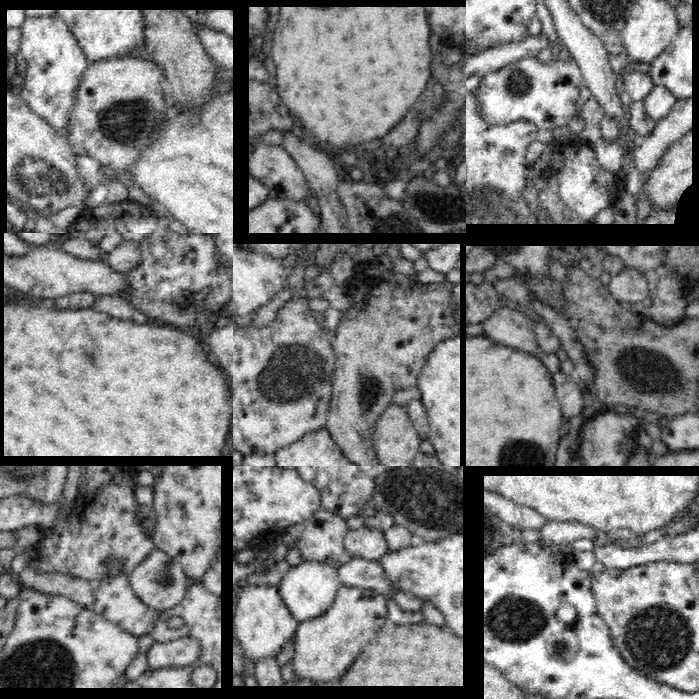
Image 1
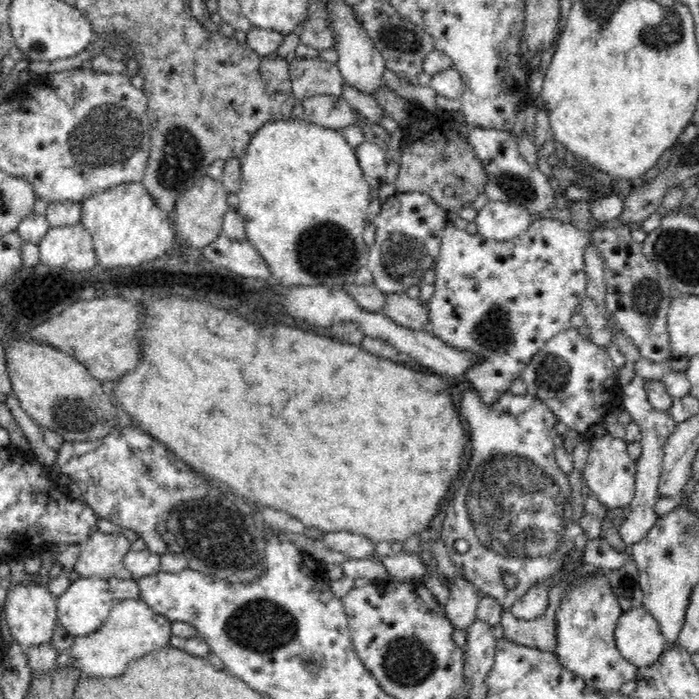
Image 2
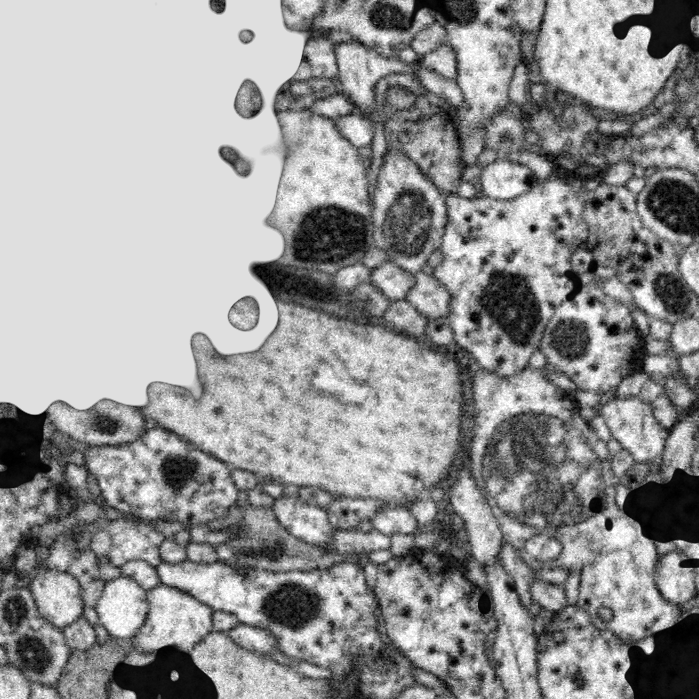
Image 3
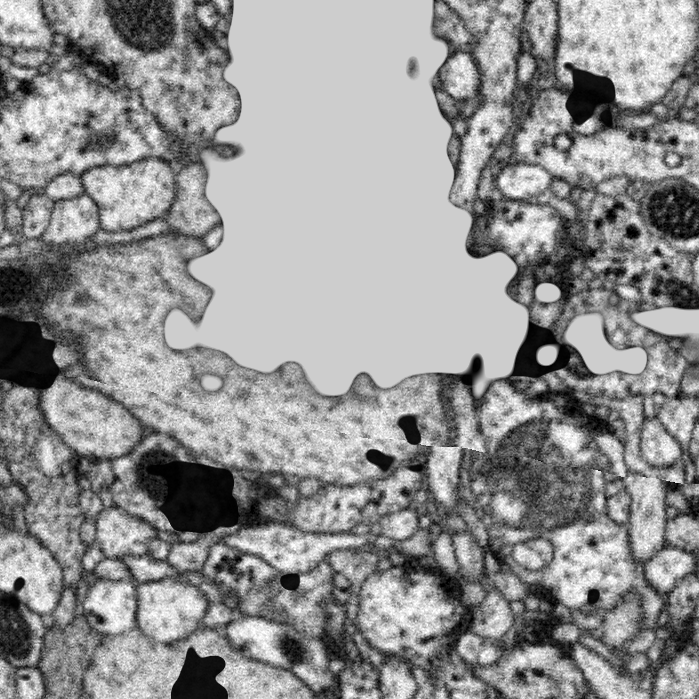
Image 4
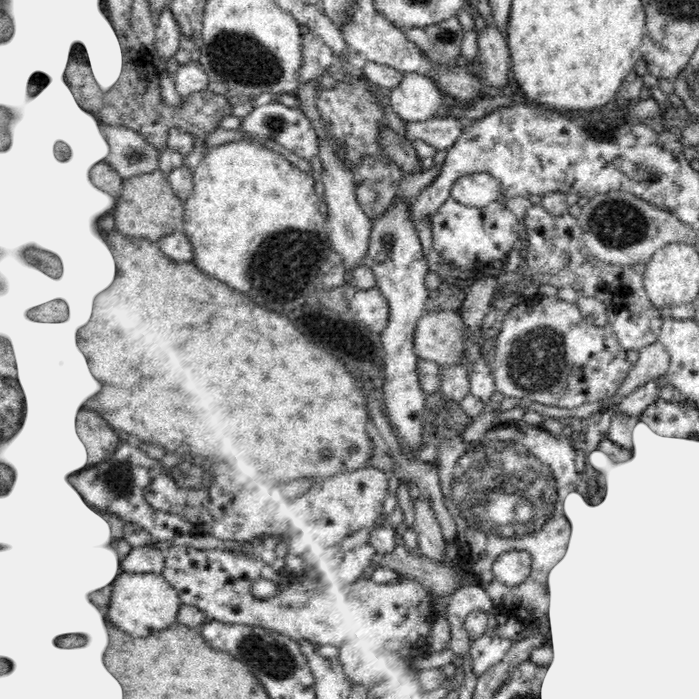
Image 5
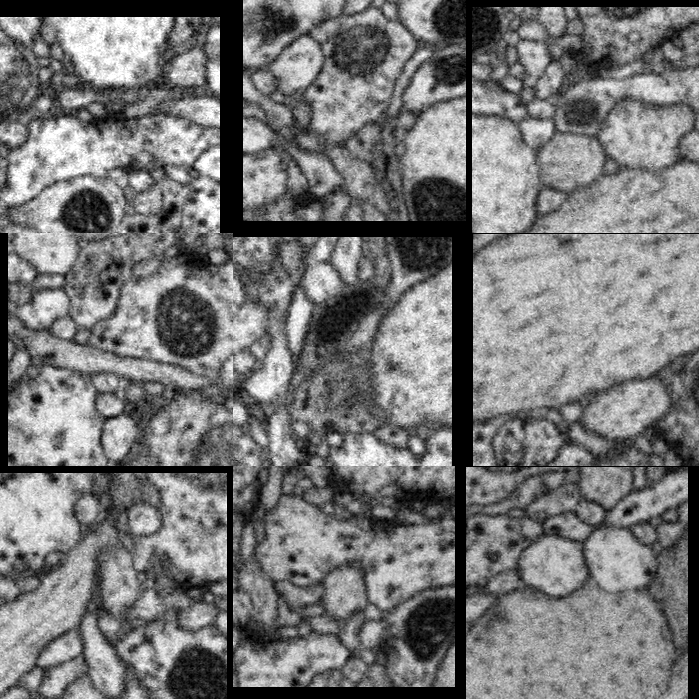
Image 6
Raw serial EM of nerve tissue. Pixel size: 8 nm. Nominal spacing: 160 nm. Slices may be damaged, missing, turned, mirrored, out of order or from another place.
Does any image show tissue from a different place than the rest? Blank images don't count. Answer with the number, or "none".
none

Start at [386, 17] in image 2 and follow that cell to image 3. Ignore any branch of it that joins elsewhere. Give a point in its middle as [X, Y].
[385, 24]

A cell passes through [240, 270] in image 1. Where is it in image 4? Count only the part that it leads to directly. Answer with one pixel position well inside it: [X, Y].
[11, 10]

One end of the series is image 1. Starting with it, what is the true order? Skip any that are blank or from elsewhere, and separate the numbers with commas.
1, 2, 3, 4, 5, 6

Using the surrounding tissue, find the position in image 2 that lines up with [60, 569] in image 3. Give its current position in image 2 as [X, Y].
[25, 568]

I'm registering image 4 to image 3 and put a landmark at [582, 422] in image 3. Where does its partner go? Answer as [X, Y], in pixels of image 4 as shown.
[594, 424]

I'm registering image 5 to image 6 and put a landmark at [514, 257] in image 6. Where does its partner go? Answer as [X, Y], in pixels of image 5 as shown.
[206, 305]

